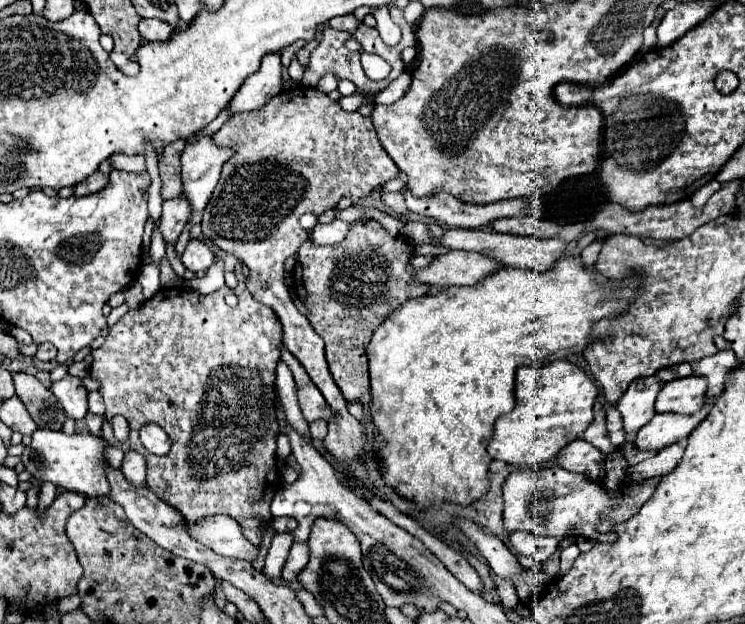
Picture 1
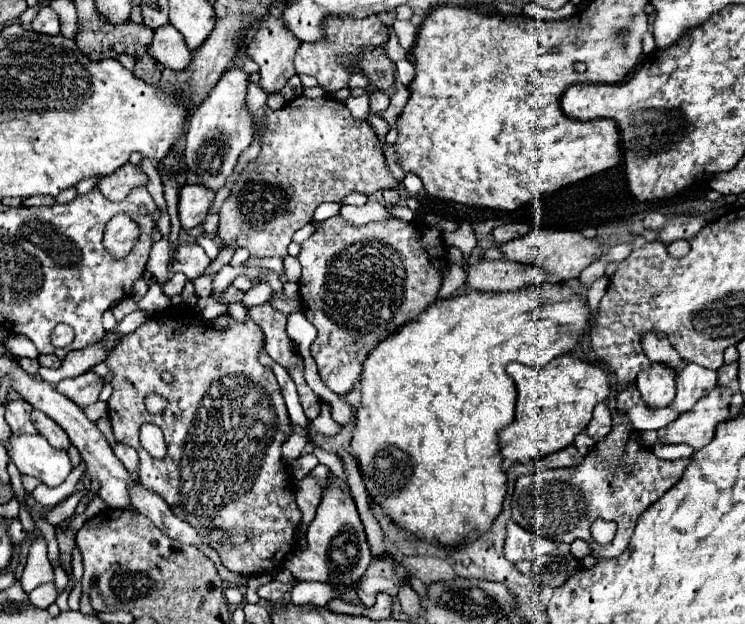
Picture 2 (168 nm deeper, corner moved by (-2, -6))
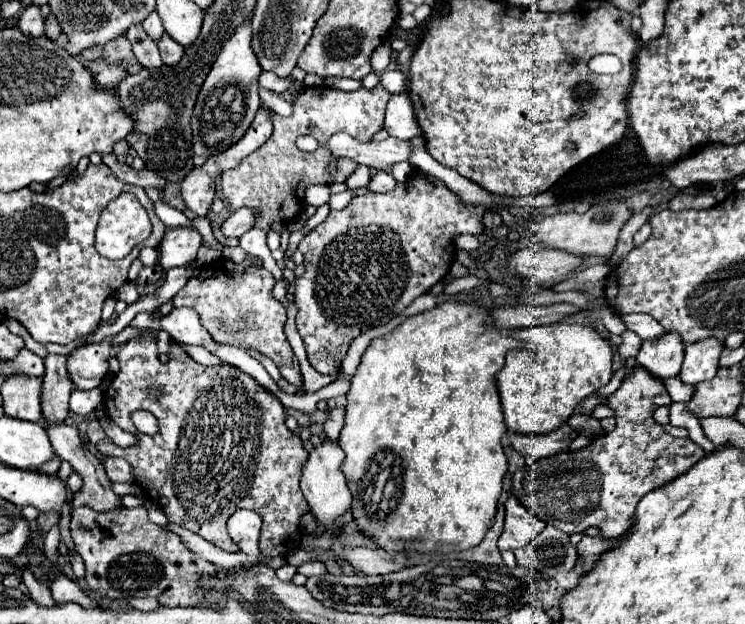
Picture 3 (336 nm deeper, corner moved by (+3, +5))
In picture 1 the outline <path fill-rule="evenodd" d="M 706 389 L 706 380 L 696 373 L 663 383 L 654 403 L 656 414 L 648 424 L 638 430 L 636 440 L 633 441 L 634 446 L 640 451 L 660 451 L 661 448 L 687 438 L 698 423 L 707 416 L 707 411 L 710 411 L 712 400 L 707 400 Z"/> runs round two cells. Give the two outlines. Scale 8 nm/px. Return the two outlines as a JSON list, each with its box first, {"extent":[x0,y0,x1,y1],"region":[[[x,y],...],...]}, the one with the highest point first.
[{"extent":[655,373,707,414],"region":[[[696,373],[663,383],[655,399],[656,413],[697,414],[705,405],[707,383]]]},{"extent":[634,400,712,451],"region":[[[706,400],[705,405],[697,414],[680,415],[675,413],[656,413],[652,420],[642,426],[636,433],[634,446],[640,451],[654,450],[668,447],[687,438],[690,432],[702,422],[710,411],[712,400]]]}]

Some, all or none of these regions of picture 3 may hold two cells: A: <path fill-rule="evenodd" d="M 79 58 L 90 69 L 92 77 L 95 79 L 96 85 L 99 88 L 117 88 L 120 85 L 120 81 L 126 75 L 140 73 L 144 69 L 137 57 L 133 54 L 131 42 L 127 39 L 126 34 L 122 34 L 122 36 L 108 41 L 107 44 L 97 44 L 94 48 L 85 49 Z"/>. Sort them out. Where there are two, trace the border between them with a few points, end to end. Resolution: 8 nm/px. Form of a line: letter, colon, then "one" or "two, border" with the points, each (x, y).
A: two, border (83, 61), (85, 59), (104, 59), (109, 62), (117, 62), (125, 68), (127, 74)

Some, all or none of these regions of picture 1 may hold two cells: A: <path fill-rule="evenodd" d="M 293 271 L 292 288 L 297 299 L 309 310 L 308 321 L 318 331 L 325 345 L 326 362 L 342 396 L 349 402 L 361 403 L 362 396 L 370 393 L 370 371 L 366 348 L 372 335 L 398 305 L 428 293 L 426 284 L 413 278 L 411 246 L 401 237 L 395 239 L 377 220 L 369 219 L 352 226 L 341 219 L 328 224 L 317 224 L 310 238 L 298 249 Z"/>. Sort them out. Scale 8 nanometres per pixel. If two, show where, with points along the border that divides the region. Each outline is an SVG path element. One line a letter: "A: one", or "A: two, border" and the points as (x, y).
A: two, border (351, 226), (346, 235), (337, 243), (318, 245), (310, 237)

